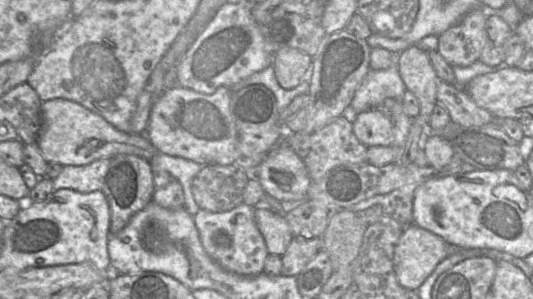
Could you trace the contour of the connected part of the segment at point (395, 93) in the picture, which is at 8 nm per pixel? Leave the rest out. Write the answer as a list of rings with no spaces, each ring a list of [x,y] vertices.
[[[395,56],[389,68],[368,71],[351,101],[351,111],[356,115],[369,109],[381,108],[386,99],[401,101],[405,90]]]

